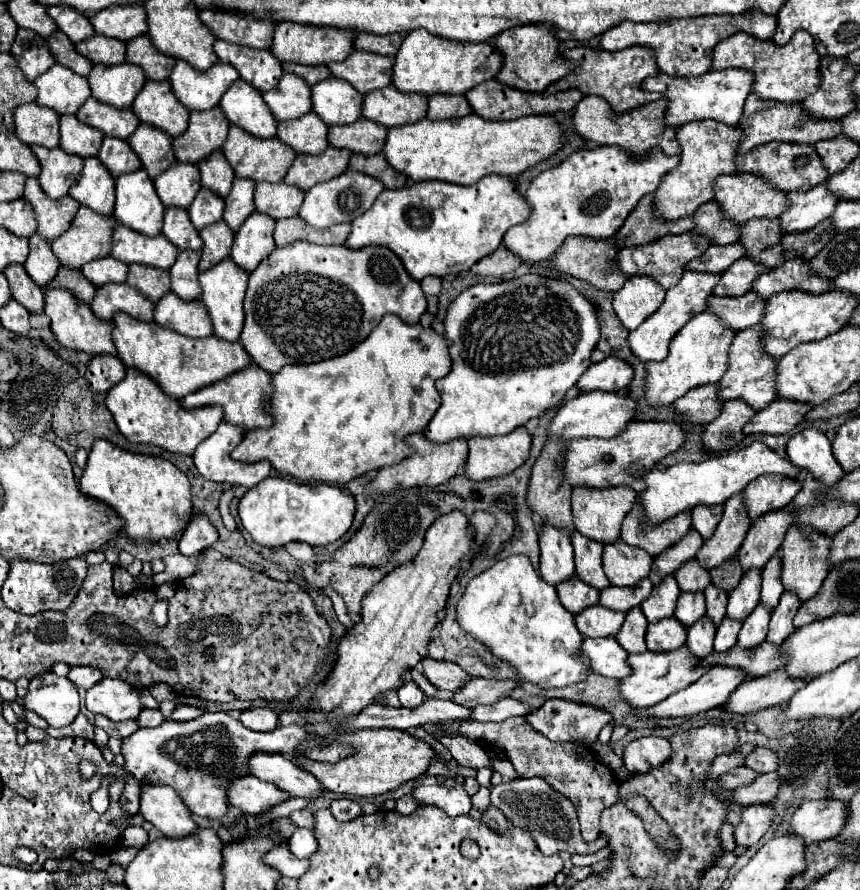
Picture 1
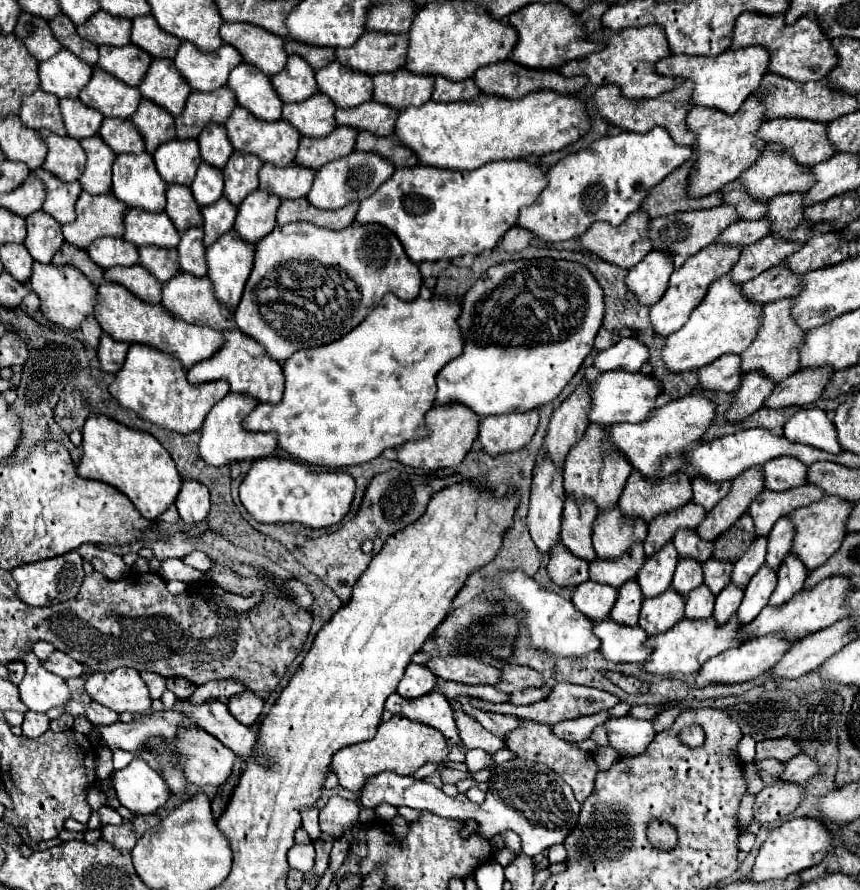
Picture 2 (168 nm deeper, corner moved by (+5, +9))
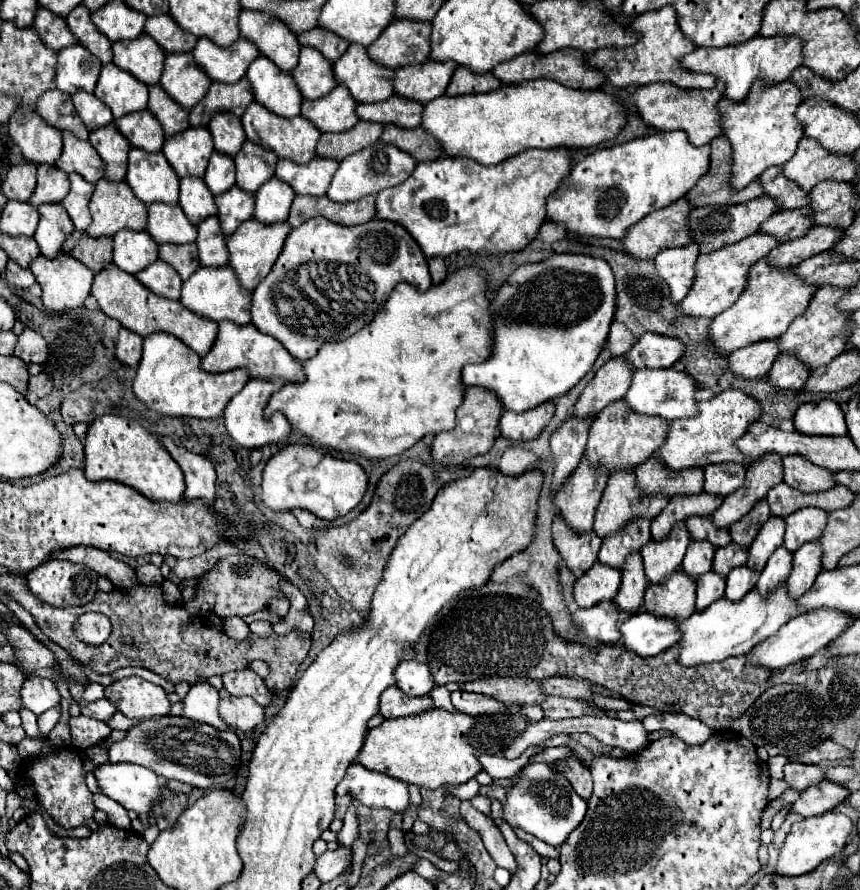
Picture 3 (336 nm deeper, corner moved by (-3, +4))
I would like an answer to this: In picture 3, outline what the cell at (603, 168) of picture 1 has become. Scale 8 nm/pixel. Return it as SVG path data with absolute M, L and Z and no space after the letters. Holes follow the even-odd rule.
M659 132L651 136L643 136L613 148L595 150L577 162L569 176L563 178L561 186L547 198L547 220L563 224L565 230L573 236L597 236L597 238L623 238L623 232L631 224L637 224L645 214L665 208L675 200L683 198L693 186L695 180L703 172L707 172L707 156L709 146L693 146L689 144L683 132Z

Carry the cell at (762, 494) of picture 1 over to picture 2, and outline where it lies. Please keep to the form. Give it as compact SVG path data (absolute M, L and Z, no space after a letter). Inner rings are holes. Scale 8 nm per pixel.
M777 457L763 465L765 487L771 491L785 491L807 483L807 465L793 457Z

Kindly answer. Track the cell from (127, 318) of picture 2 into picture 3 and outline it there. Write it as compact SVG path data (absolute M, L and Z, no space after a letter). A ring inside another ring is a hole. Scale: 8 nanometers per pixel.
M109 264L103 272L95 276L91 294L95 296L103 314L119 320L123 328L139 336L149 336L155 332L173 334L175 338L183 340L185 346L197 352L199 358L203 358L217 340L217 330L219 330L217 324L211 324L211 320L199 320L199 316L191 316L191 312L187 312L187 308L183 308L179 302L155 296L151 290L145 290L143 284L139 284L133 274L115 268L115 264Z

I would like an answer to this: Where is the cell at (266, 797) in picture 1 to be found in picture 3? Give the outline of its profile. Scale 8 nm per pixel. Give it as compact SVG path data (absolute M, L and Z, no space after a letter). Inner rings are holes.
M163 716L157 720L143 720L133 726L125 740L109 746L109 762L131 762L151 768L161 778L179 780L195 788L211 788L227 784L241 764L239 738L233 732L219 732L209 724L195 724L193 720Z

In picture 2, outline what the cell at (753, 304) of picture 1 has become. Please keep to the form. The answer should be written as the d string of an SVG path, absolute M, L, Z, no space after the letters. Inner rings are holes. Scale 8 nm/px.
M783 263L763 271L759 277L743 283L743 295L755 303L771 303L795 295L803 283L803 275L791 275Z

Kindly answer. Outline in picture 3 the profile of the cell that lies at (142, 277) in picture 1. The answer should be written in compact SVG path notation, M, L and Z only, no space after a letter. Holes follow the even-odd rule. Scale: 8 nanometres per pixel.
M161 244L159 260L167 262L181 276L181 280L187 280L199 268L199 260L195 260L195 244Z

